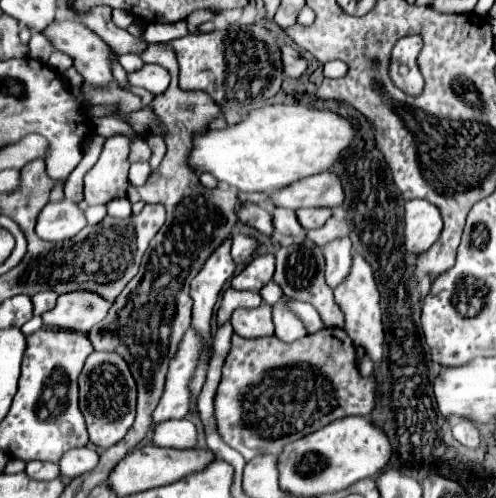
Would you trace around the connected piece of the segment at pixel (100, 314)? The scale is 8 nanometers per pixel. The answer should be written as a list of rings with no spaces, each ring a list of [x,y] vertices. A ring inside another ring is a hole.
[[[66,292],[58,296],[56,306],[42,314],[44,326],[88,332],[106,318],[112,302],[102,300],[96,292]]]

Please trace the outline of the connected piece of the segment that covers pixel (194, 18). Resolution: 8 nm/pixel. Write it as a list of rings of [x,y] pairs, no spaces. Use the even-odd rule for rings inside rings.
[[[192,12],[188,18],[186,18],[186,24],[188,24],[188,30],[190,32],[196,32],[196,34],[200,34],[200,24],[204,24],[204,22],[208,22],[208,20],[212,20],[216,14],[210,14],[210,12]]]

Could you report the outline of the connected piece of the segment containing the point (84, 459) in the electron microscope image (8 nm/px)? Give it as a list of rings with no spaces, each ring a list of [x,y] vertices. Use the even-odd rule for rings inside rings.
[[[92,446],[70,448],[64,452],[60,460],[60,474],[66,480],[72,480],[76,476],[82,476],[84,472],[90,472],[96,464],[98,464],[98,452]]]

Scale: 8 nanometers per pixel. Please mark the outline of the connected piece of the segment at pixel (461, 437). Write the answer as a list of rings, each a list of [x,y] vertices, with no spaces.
[[[458,420],[458,422],[452,426],[452,434],[454,434],[454,438],[456,438],[460,444],[464,444],[464,446],[468,446],[468,448],[478,448],[478,444],[480,444],[478,430],[476,430],[476,426],[474,426],[470,420]]]

